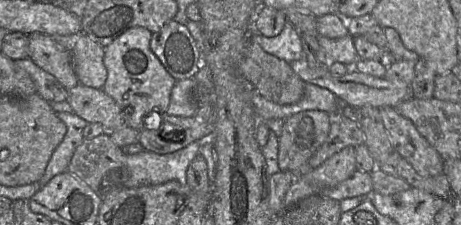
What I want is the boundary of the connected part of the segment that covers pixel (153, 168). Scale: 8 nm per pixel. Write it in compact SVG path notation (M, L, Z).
M193 142L170 154L157 154L146 150L138 154L127 154L129 178L125 188L158 185L172 180L187 185L187 169L200 154L201 145L202 142Z

